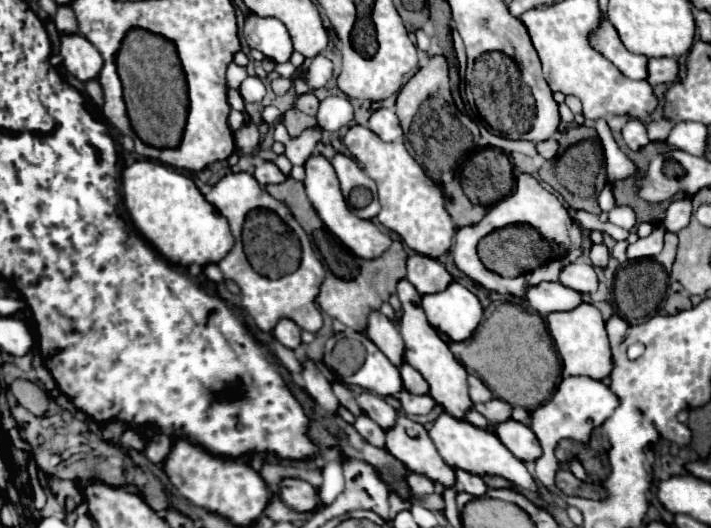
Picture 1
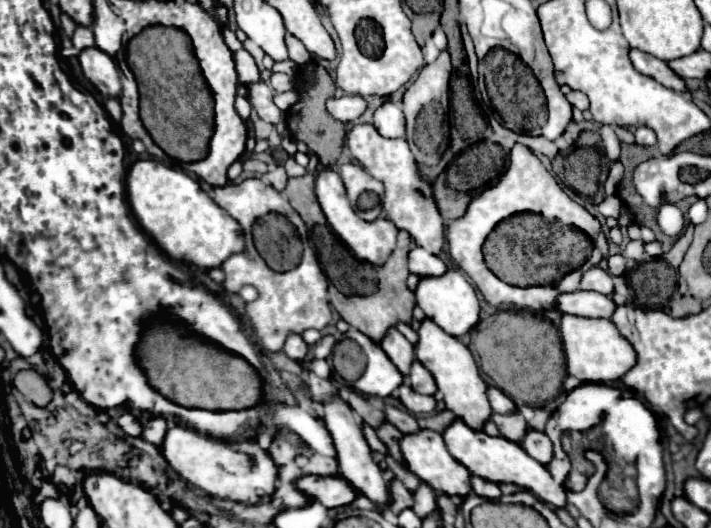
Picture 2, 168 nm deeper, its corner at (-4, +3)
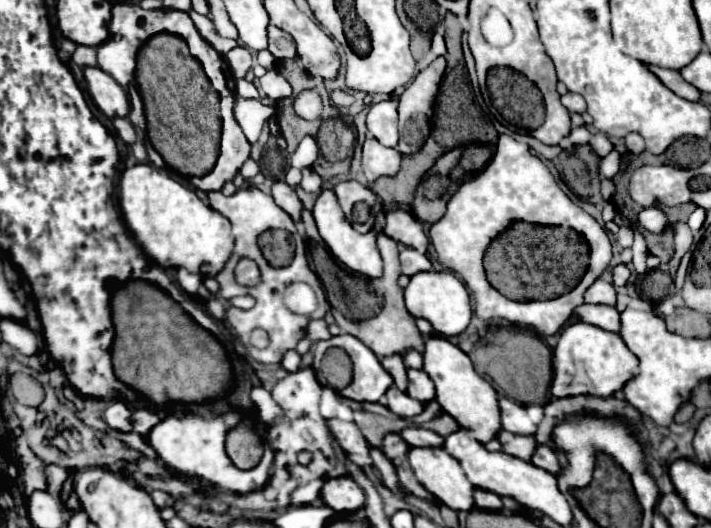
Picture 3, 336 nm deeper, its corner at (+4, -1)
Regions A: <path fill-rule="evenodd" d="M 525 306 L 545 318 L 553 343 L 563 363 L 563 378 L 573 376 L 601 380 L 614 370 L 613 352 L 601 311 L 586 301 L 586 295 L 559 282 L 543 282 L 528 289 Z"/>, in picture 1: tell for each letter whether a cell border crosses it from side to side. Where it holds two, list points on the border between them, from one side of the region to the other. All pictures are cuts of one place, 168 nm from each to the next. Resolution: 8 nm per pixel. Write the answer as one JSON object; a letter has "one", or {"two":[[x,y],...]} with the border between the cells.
{"A":{"two":[[585,301],[570,310],[550,312],[544,317]]}}

